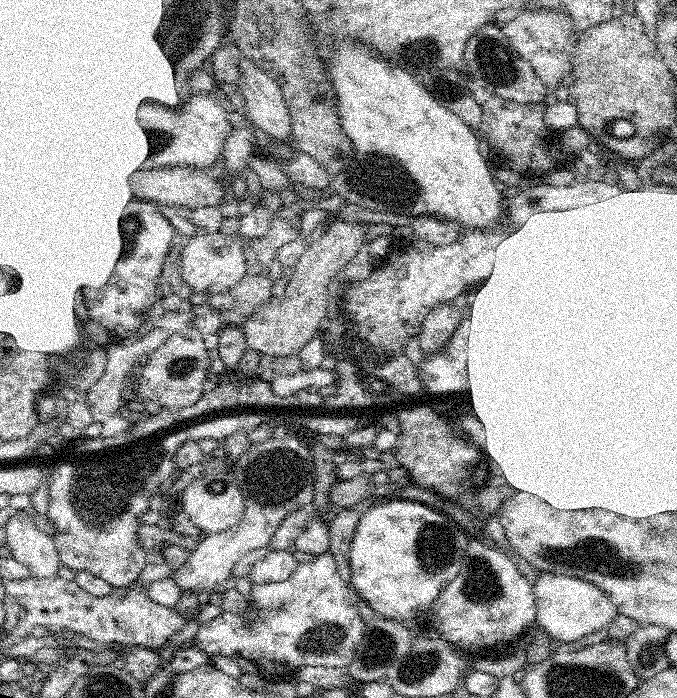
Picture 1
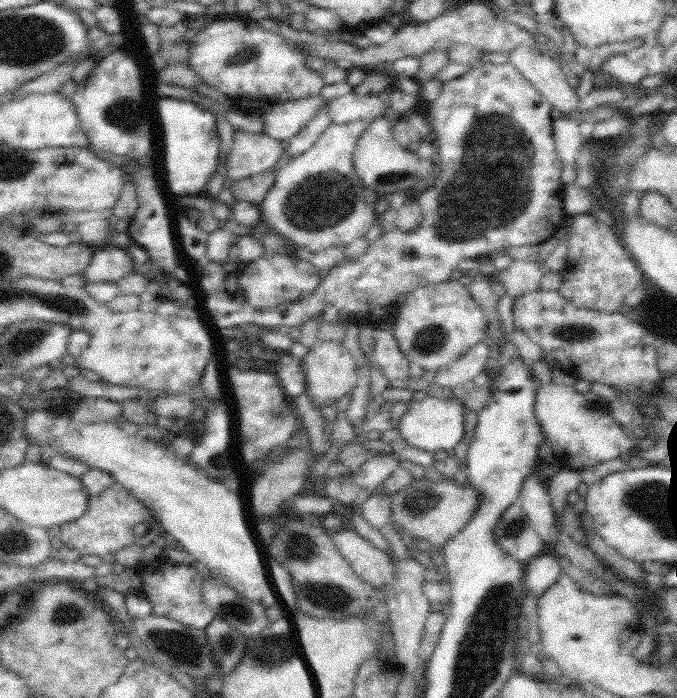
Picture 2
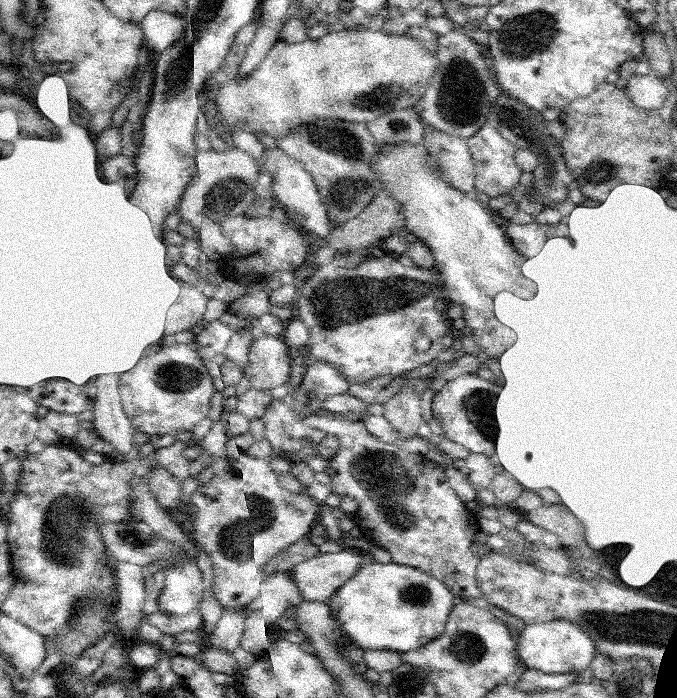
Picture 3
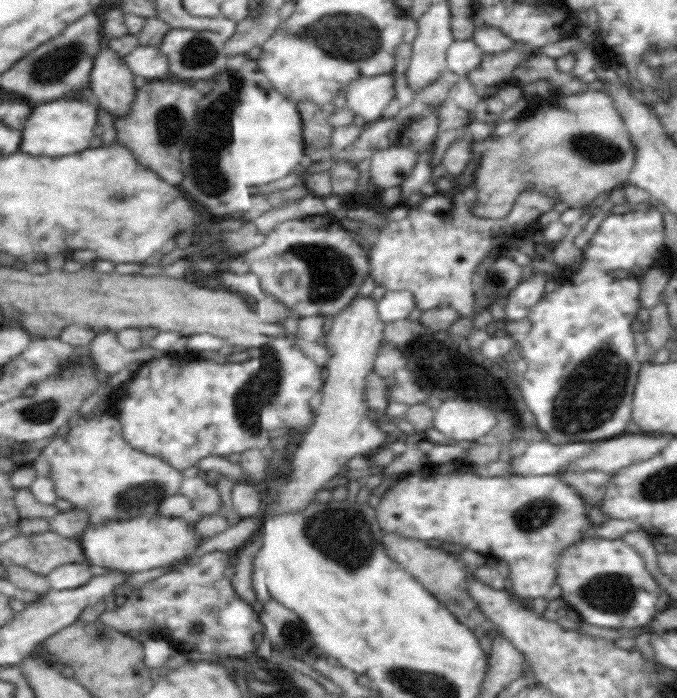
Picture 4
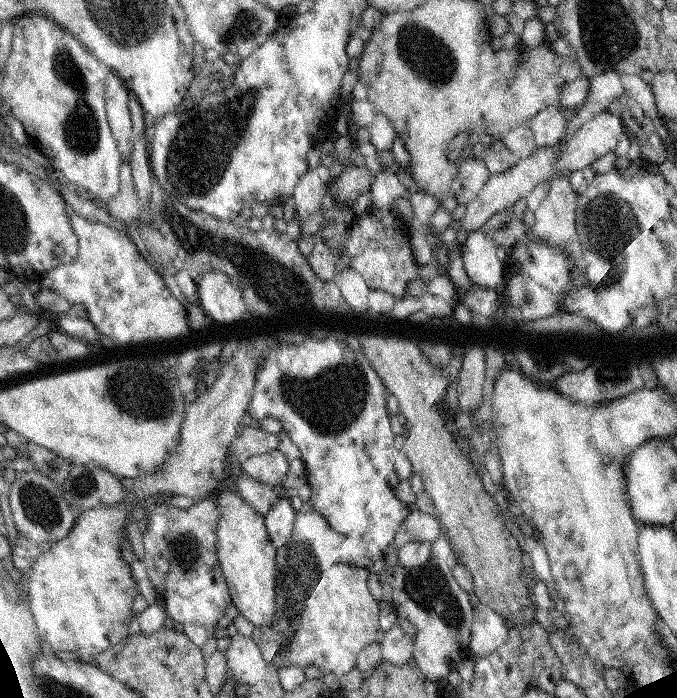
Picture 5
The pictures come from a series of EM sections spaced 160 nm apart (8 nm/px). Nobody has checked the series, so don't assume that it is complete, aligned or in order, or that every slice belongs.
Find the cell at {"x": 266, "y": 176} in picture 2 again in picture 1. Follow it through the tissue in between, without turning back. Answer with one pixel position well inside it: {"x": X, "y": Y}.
{"x": 346, "y": 492}

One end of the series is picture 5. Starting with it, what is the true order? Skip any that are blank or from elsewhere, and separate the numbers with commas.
5, 4, 1, 2, 3

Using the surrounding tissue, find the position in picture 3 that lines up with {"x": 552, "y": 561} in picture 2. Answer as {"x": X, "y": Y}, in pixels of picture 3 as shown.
{"x": 104, "y": 139}

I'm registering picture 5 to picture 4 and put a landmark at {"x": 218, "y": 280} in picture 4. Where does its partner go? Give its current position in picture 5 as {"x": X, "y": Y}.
{"x": 450, "y": 411}

